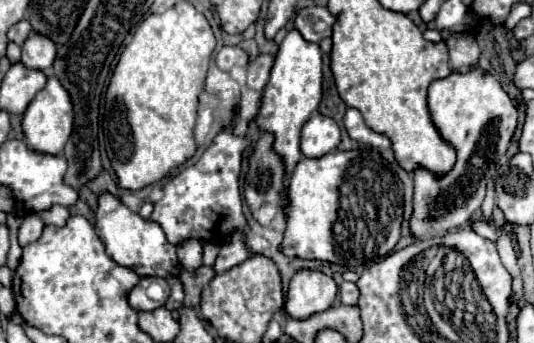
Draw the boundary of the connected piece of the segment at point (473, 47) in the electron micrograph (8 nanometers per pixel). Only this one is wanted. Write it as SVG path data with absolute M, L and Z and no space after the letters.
M450 33L446 39L448 53L450 53L450 67L454 71L468 71L468 67L478 63L480 49L472 33Z

